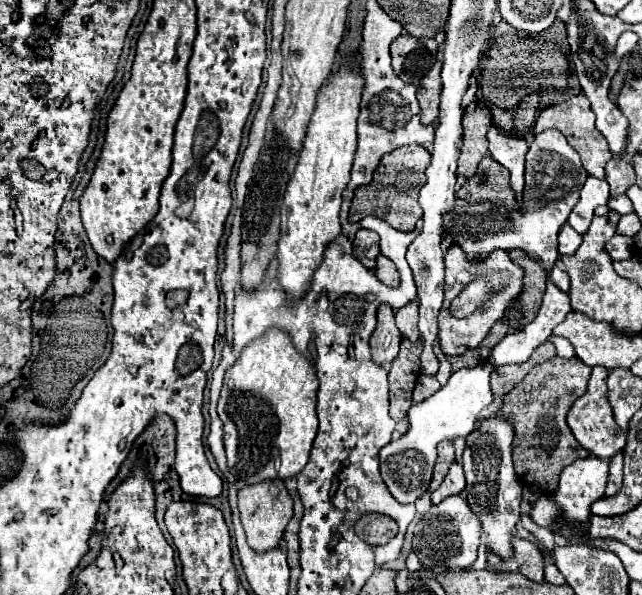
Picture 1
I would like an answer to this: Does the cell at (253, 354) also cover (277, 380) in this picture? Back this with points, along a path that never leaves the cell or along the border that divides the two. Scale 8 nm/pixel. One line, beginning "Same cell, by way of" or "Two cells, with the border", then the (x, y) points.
Same cell, by way of (278, 377)

